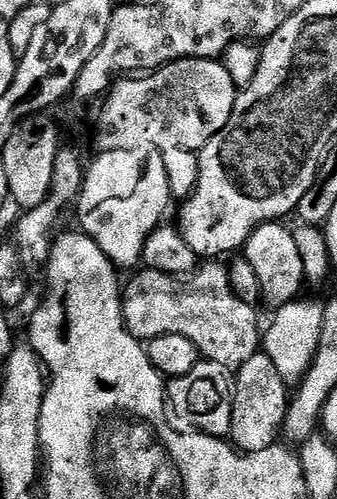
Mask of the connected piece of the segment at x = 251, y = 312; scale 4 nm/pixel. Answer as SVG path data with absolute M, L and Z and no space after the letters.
M204 262L186 281L180 281L173 275L146 269L135 273L140 275L133 276L121 291L123 321L131 336L140 341L165 337L169 333L177 333L177 337L189 337L189 341L197 345L200 356L206 362L216 363L228 369L237 369L245 361L249 361L249 357L260 354L261 323L259 327L259 319L255 316L256 308L237 298L227 276L227 267L219 263L222 262Z

